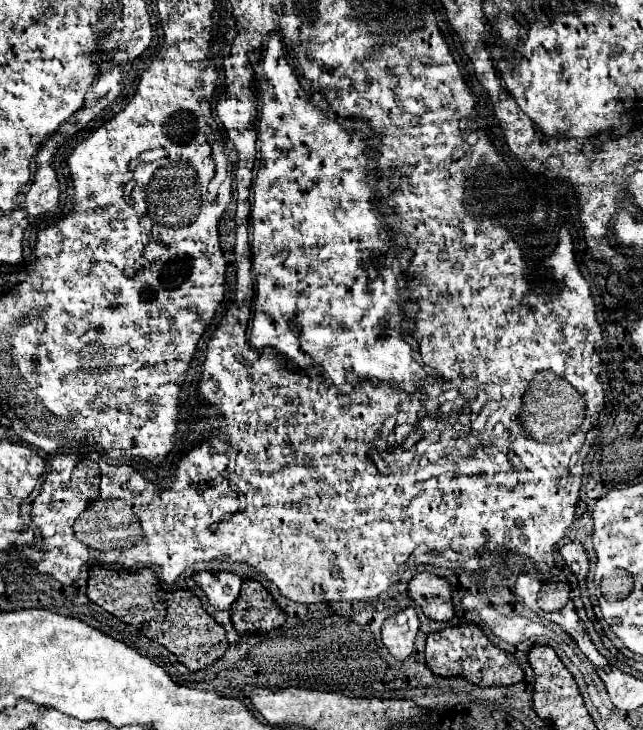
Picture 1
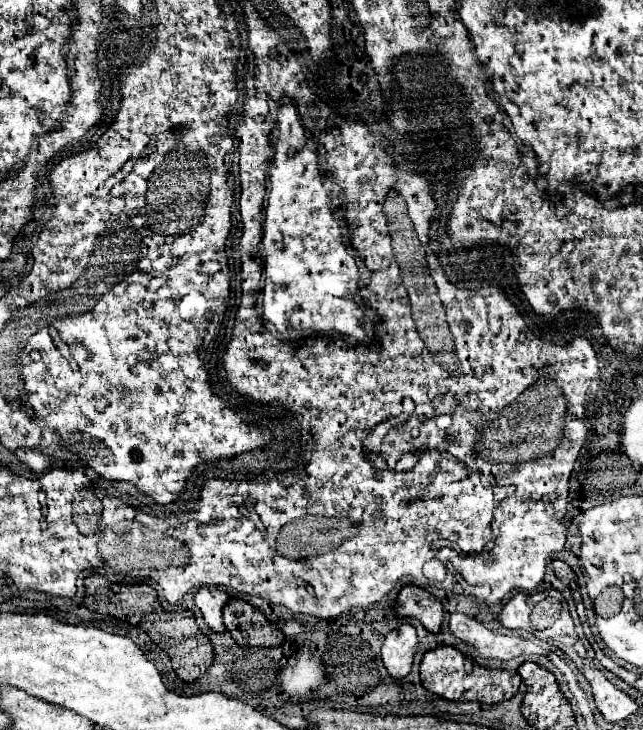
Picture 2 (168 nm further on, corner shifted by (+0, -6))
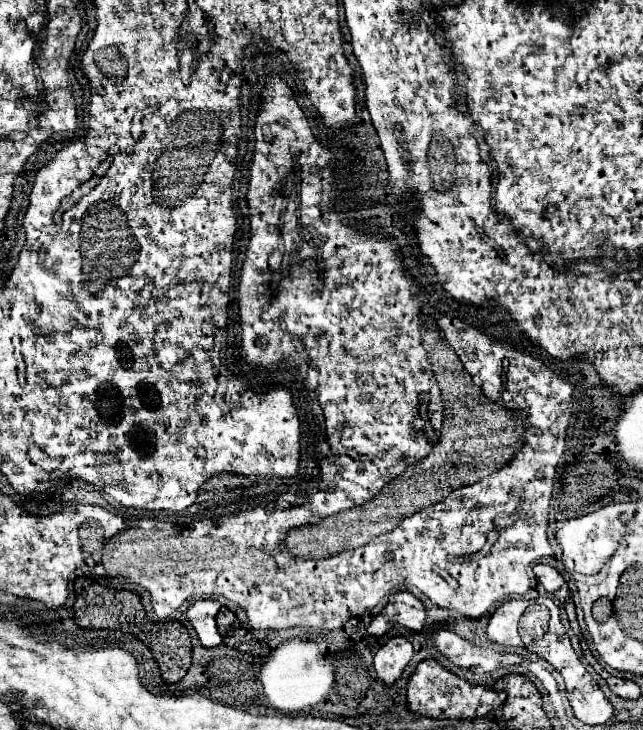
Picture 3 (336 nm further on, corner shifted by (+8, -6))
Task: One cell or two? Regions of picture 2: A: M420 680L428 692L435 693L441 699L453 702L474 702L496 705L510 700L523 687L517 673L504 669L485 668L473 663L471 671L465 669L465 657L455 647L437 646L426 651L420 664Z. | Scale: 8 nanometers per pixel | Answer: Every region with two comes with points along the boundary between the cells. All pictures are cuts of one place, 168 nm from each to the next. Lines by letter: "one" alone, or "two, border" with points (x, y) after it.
A: one

